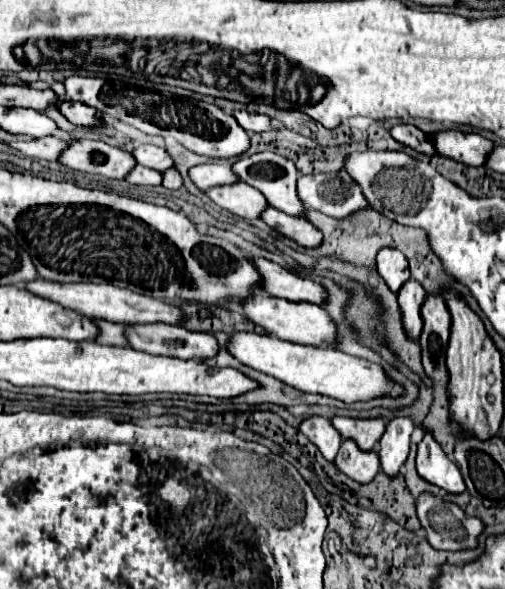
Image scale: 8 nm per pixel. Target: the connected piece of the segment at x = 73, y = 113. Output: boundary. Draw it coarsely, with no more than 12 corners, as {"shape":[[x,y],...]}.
{"shape":[[73,100],[59,104],[63,116],[77,126],[97,128],[105,122],[95,108]]}

